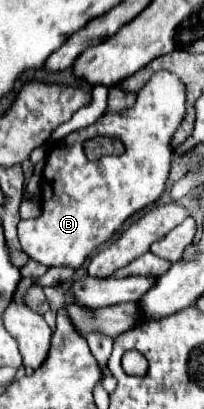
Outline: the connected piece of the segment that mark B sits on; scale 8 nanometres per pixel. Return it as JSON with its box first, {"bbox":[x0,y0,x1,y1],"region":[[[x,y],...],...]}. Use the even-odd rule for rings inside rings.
{"bbox":[19,70,187,270],"region":[[[161,70],[151,76],[151,80],[139,90],[137,102],[131,108],[123,108],[119,112],[103,114],[97,122],[71,132],[63,140],[59,140],[47,156],[41,180],[41,214],[33,220],[19,222],[19,242],[27,256],[45,264],[45,266],[69,266],[73,270],[81,268],[87,256],[91,256],[101,244],[105,244],[123,222],[135,212],[151,206],[159,200],[165,190],[165,182],[171,168],[171,138],[183,122],[187,102],[187,88],[181,78],[173,72]],[[97,136],[119,138],[125,146],[125,154],[121,156],[101,156],[99,160],[89,160],[85,156],[83,144]]]}

